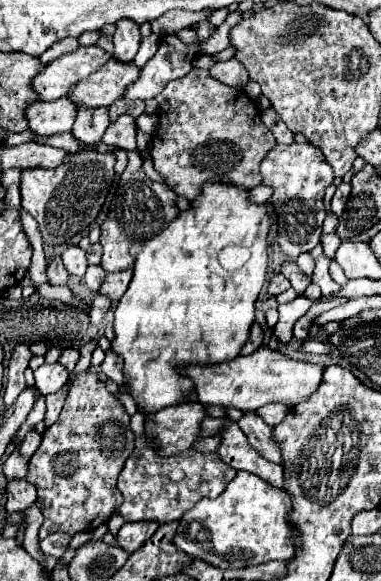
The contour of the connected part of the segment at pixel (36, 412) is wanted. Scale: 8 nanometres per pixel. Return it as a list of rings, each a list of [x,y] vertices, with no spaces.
[[[41,395],[35,402],[32,410],[30,411],[26,421],[19,428],[16,437],[16,447],[20,447],[26,434],[39,422],[44,420],[46,411],[45,398]]]

